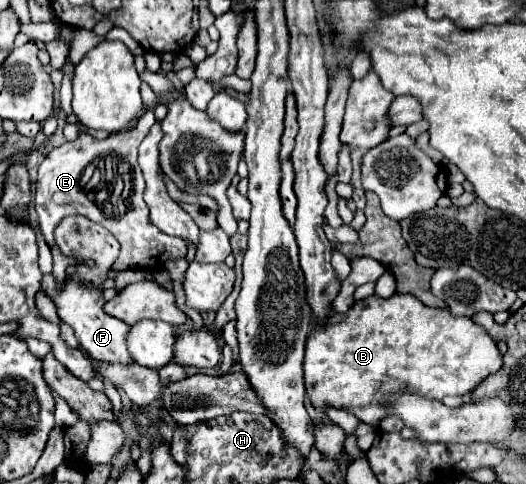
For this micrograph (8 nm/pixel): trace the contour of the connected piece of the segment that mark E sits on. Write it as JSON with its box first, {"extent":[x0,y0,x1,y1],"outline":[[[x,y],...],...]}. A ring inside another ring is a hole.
{"extent":[36,82,186,271],"outline":[[[145,82],[140,87],[143,102],[149,106],[140,123],[128,133],[116,133],[104,141],[98,141],[90,135],[80,135],[72,143],[64,143],[58,149],[52,149],[44,163],[38,169],[36,181],[36,213],[40,219],[42,235],[54,255],[62,255],[54,243],[56,225],[68,215],[84,215],[94,223],[106,227],[120,243],[120,255],[114,261],[114,271],[126,269],[160,269],[154,265],[166,263],[170,259],[180,259],[186,255],[182,239],[162,235],[148,219],[146,203],[142,203],[142,171],[138,167],[138,145],[156,123],[154,115],[157,97]],[[94,205],[98,211],[94,211]]]}

